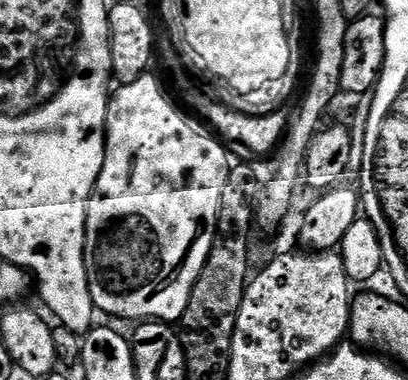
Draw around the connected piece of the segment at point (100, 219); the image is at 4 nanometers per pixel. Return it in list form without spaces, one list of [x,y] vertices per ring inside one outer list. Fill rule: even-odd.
[[[149,72],[139,80],[118,85],[112,91],[105,125],[105,159],[103,168],[99,172],[99,180],[91,192],[91,200],[87,204],[87,224],[85,225],[85,263],[89,269],[91,300],[100,313],[102,310],[103,313],[114,314],[117,318],[180,323],[181,317],[187,312],[187,304],[191,300],[195,280],[199,280],[199,272],[203,272],[203,264],[207,264],[211,244],[217,235],[217,217],[223,200],[223,184],[227,184],[231,161],[229,162],[228,152],[224,150],[226,147],[196,117],[190,116],[180,105],[178,106],[165,95],[160,80],[152,78],[152,73]]]

